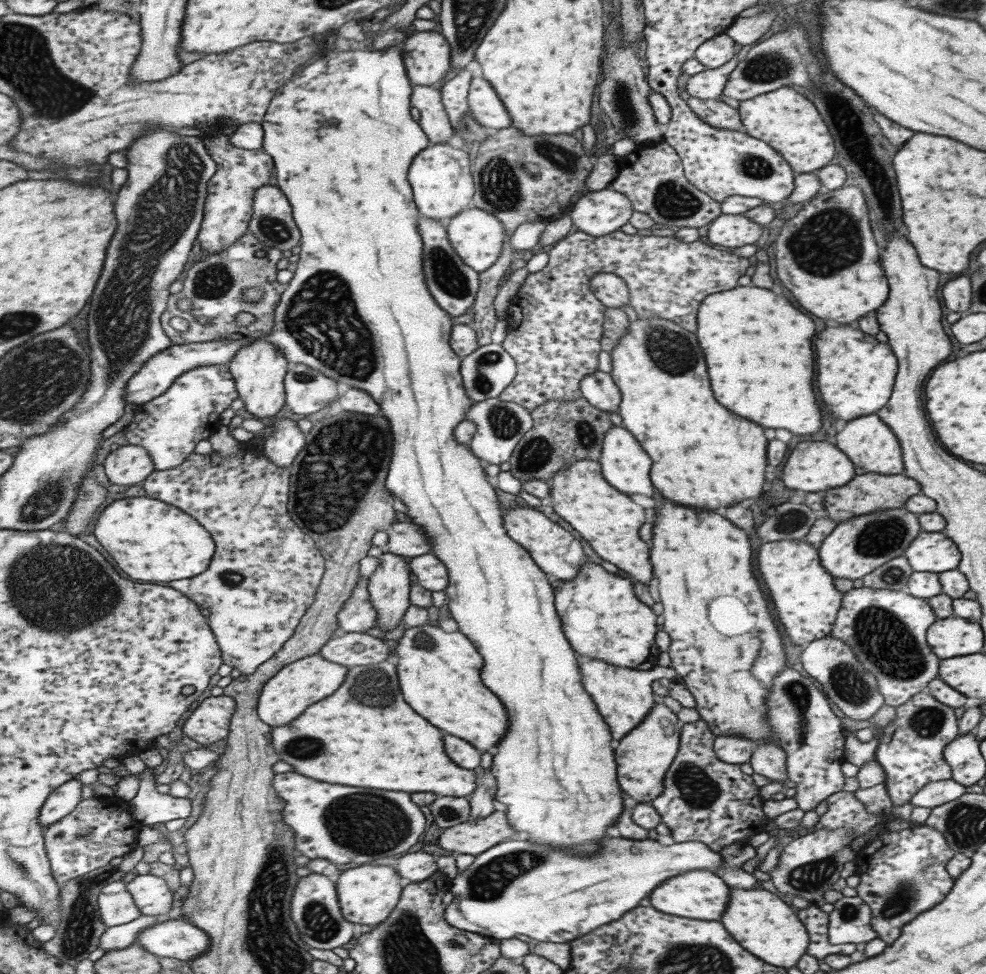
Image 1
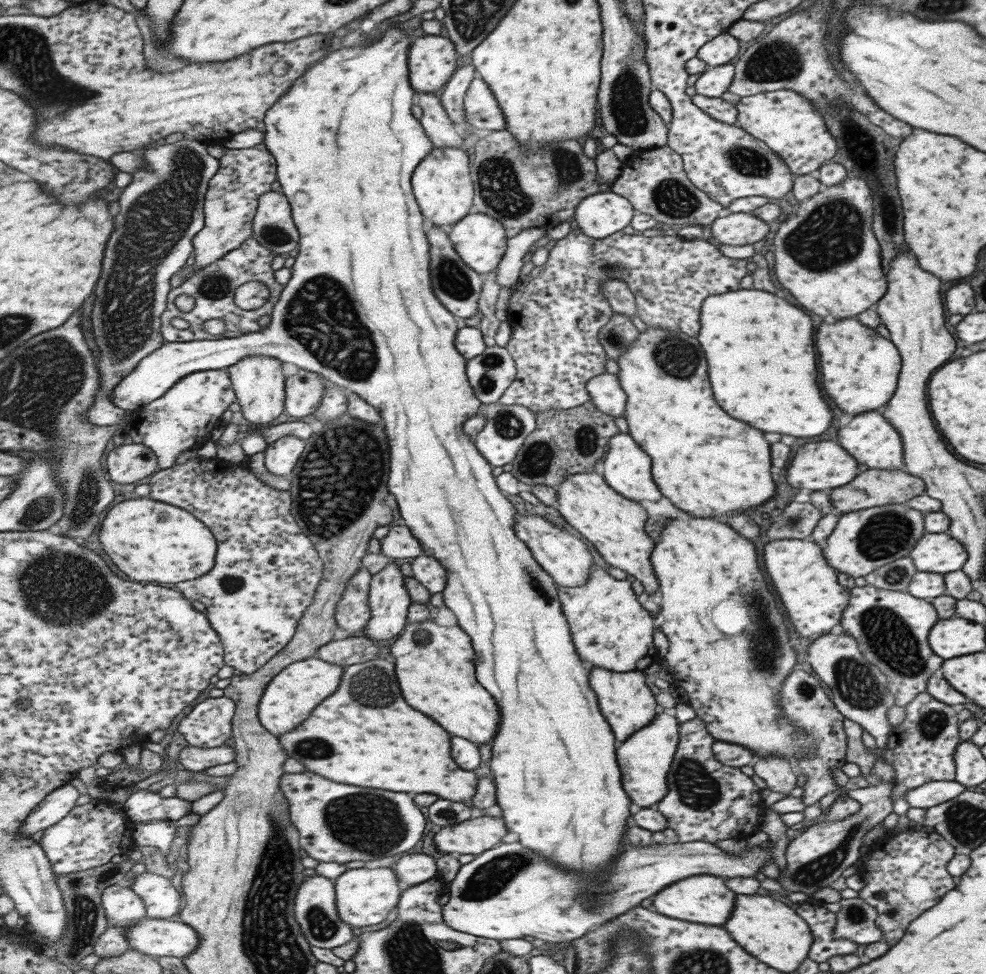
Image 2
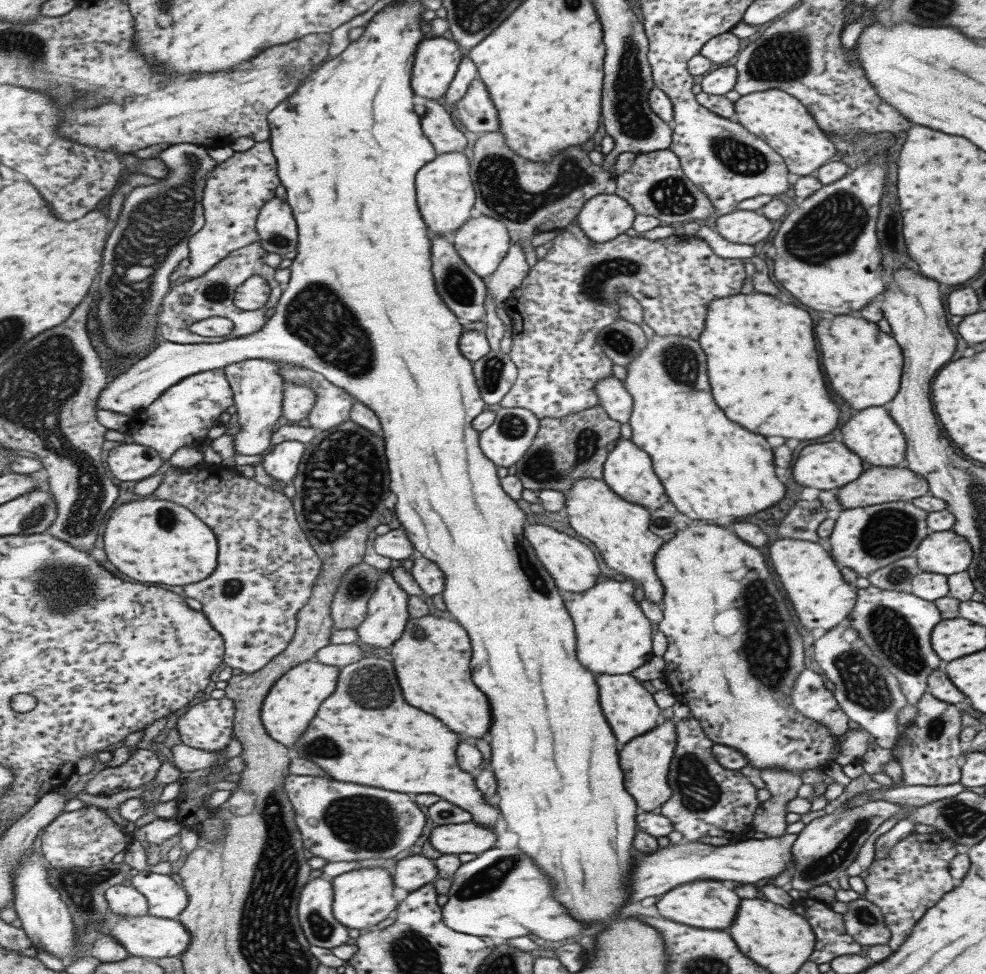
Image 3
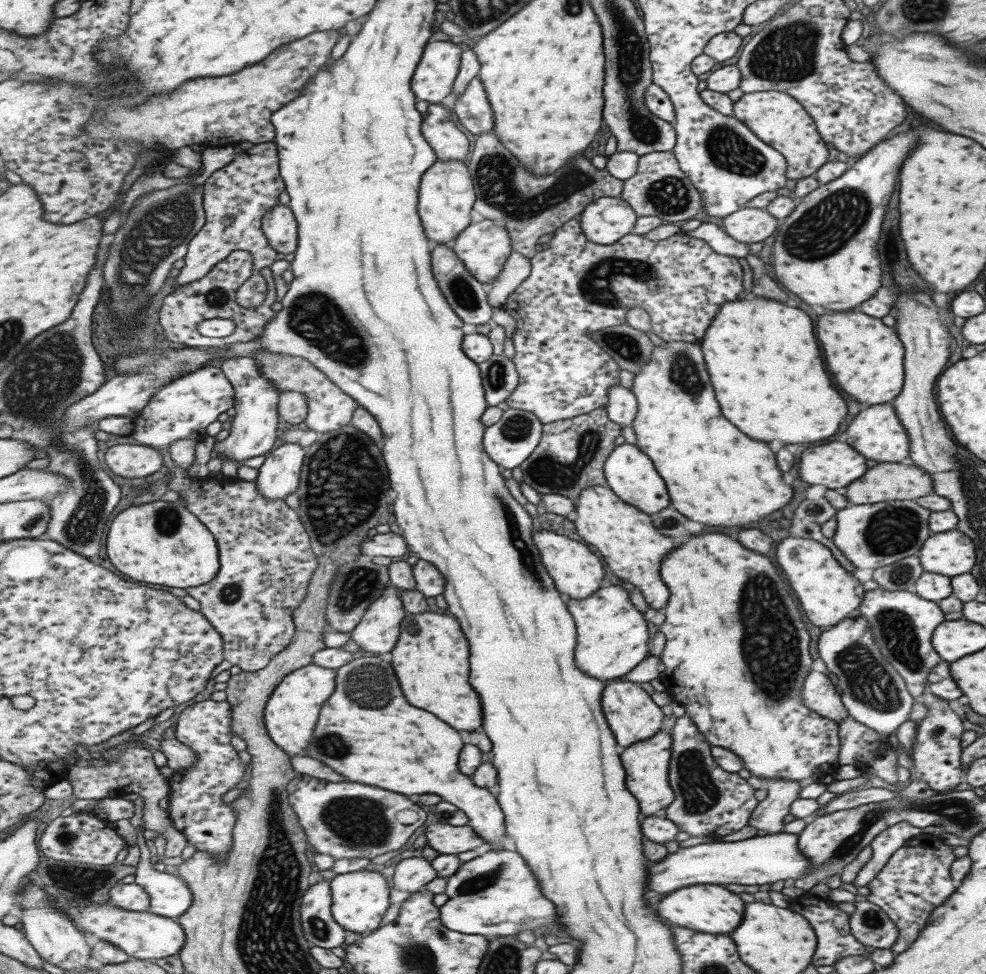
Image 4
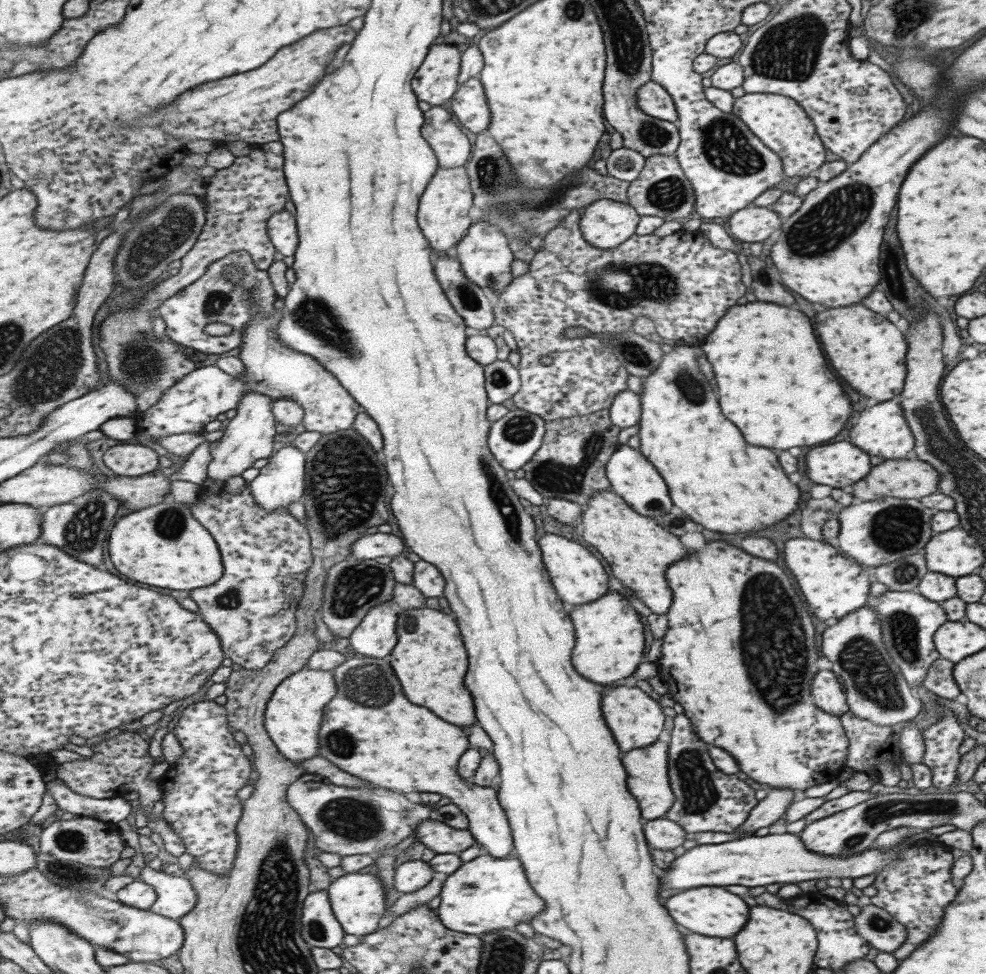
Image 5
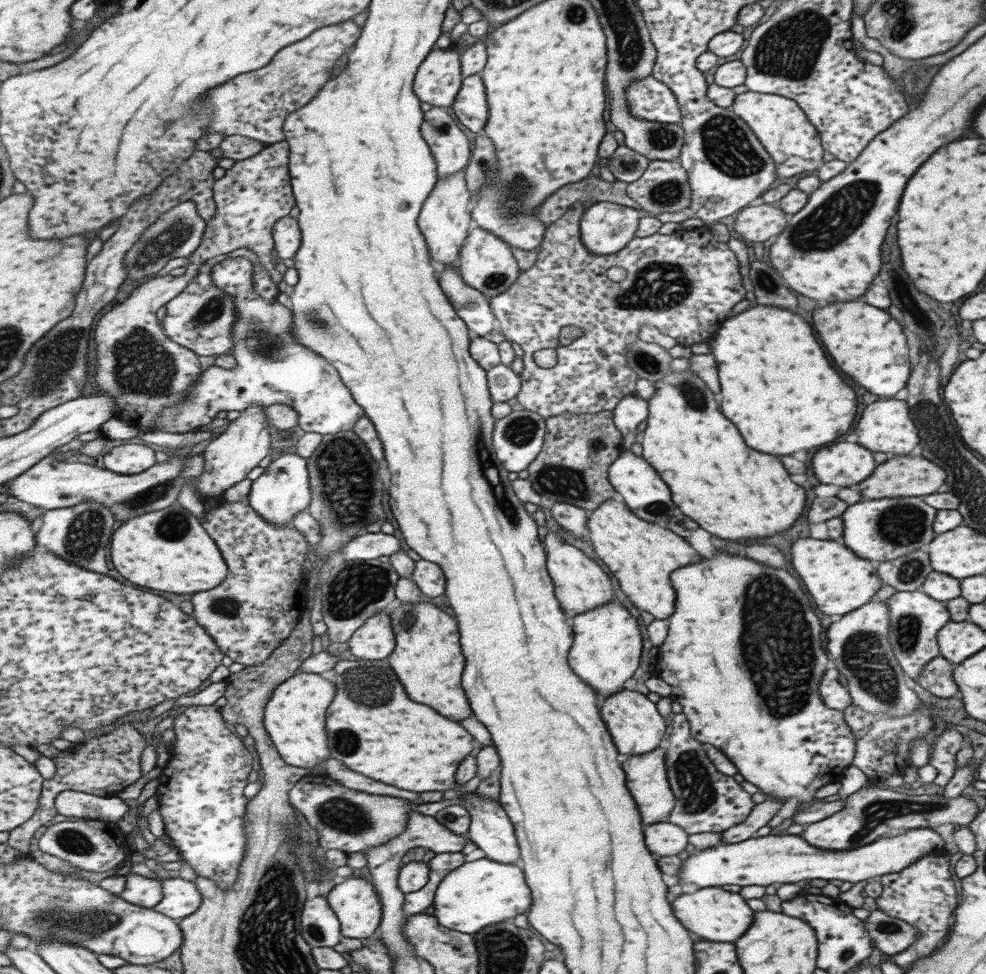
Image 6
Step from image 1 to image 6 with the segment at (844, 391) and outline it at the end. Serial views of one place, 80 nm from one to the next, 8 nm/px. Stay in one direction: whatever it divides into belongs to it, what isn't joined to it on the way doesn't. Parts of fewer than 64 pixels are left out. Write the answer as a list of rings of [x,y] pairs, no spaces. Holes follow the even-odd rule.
[[[832,302],[813,310],[813,330],[819,336],[825,352],[833,364],[847,374],[855,384],[865,388],[879,399],[889,399],[906,385],[909,368],[909,350],[901,326],[885,310],[877,310],[867,302]]]

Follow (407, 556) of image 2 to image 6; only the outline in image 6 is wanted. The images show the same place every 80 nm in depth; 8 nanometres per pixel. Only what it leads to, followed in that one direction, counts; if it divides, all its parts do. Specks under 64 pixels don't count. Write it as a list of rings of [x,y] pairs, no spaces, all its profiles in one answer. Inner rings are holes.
[[[367,533],[355,537],[341,550],[345,560],[368,561],[379,558],[379,556],[393,556],[401,550],[401,542],[397,536],[392,534]]]

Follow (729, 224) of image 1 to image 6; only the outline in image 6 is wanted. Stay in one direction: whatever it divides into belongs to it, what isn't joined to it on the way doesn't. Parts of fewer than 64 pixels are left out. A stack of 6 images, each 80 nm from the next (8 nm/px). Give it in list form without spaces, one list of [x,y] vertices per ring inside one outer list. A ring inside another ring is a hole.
[[[749,204],[737,214],[733,232],[739,234],[741,241],[747,244],[763,243],[783,232],[788,217],[773,204]]]

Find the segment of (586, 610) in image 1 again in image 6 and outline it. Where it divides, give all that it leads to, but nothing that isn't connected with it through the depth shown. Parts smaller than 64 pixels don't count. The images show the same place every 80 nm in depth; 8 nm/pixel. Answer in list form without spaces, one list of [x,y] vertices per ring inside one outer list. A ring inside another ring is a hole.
[[[617,601],[606,602],[593,610],[571,618],[575,641],[569,655],[570,665],[593,687],[599,703],[611,694],[619,694],[623,682],[631,678],[641,656],[641,634],[635,617]]]

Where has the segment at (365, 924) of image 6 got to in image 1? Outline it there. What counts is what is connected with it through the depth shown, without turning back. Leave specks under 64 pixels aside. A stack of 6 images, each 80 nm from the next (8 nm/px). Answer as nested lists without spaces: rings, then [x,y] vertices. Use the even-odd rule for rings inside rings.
[[[364,864],[344,871],[336,878],[342,913],[353,924],[381,924],[388,920],[404,892],[401,875],[396,868]]]

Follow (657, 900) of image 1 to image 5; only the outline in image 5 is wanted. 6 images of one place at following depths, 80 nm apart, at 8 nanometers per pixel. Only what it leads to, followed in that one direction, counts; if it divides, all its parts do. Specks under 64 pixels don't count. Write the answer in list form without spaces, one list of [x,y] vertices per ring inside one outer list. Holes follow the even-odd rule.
[[[700,886],[692,889],[683,889],[664,899],[662,905],[667,908],[668,915],[673,922],[691,930],[692,933],[706,937],[731,938],[741,930],[747,922],[748,908],[738,895],[729,893],[723,887]]]

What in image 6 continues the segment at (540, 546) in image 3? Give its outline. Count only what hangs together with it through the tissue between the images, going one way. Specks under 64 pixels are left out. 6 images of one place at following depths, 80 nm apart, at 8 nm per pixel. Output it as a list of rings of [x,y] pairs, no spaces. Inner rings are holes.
[[[554,532],[548,533],[543,543],[548,551],[548,571],[556,586],[556,597],[570,619],[611,600],[611,580],[583,550],[563,542]]]

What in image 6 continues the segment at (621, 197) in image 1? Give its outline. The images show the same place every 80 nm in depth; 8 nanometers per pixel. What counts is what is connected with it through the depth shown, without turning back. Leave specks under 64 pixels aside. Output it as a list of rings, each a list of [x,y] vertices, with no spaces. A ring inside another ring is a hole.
[[[605,201],[593,203],[581,220],[581,240],[593,254],[613,254],[635,236],[637,218],[633,207]]]

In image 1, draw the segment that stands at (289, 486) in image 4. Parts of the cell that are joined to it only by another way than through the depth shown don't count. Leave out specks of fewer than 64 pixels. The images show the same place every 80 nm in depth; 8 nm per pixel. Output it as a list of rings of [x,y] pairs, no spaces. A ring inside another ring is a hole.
[[[290,417],[273,418],[267,425],[272,425],[274,433],[265,440],[264,453],[280,467],[291,468],[293,460],[307,444],[306,434],[297,420]]]

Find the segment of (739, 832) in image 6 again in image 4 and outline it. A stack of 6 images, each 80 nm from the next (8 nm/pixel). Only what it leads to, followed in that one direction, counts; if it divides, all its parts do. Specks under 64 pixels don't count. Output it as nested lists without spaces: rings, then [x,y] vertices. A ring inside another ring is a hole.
[[[768,779],[762,780],[763,788],[766,789],[766,796],[759,801],[755,808],[751,811],[747,825],[761,831],[765,831],[767,835],[781,833],[783,827],[783,818],[789,814],[790,804],[797,798],[799,783],[797,781],[787,779]]]

